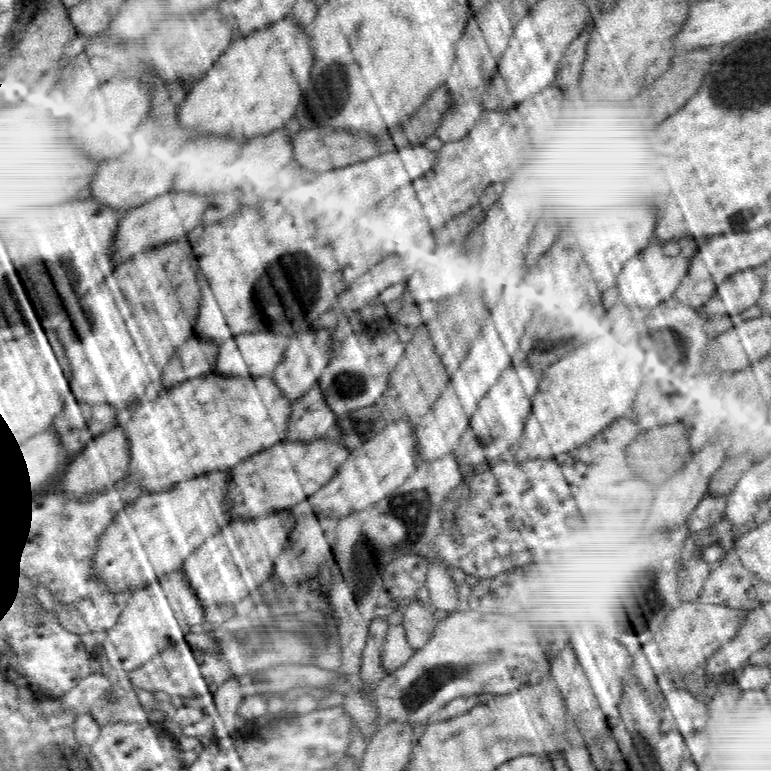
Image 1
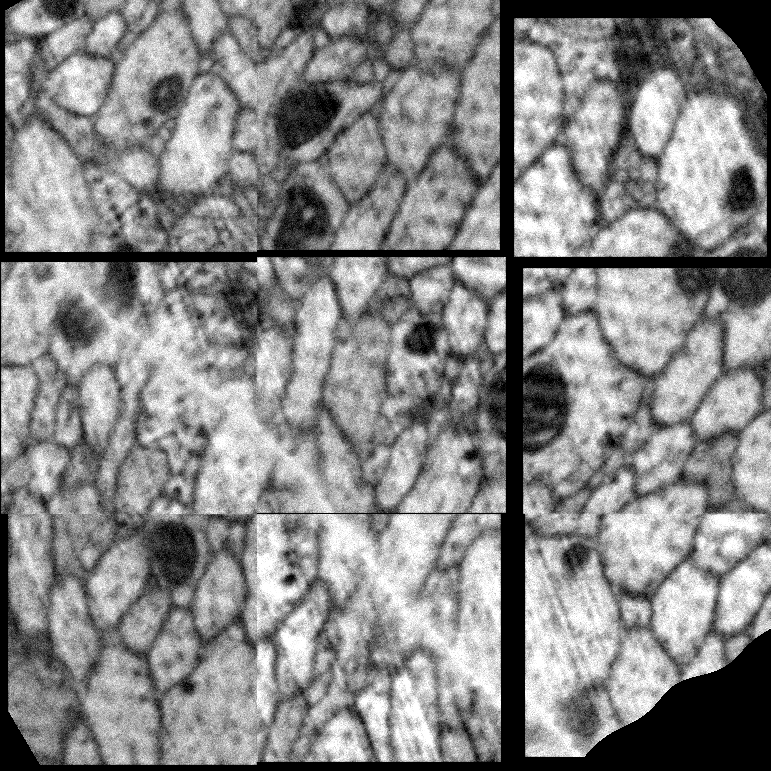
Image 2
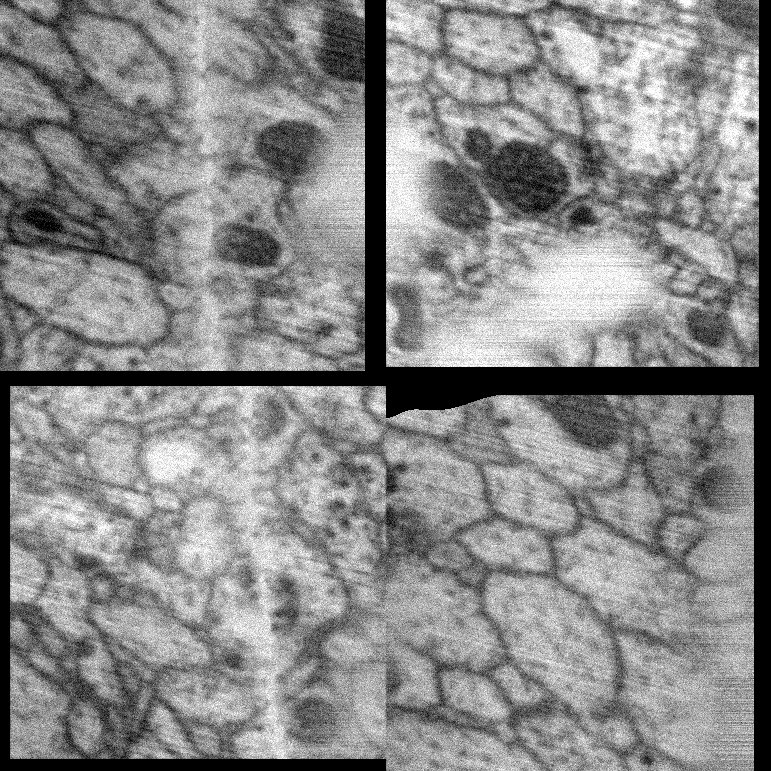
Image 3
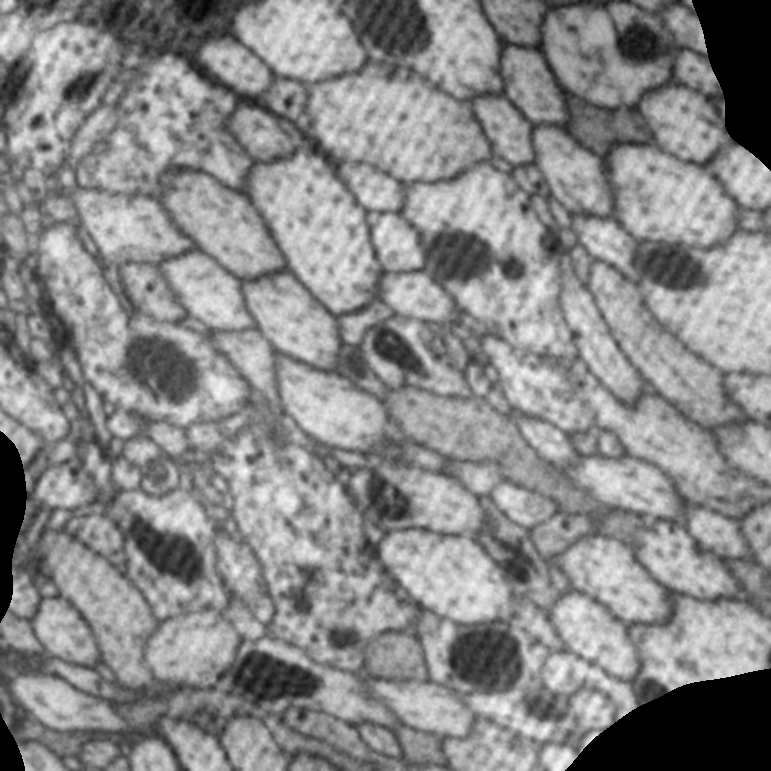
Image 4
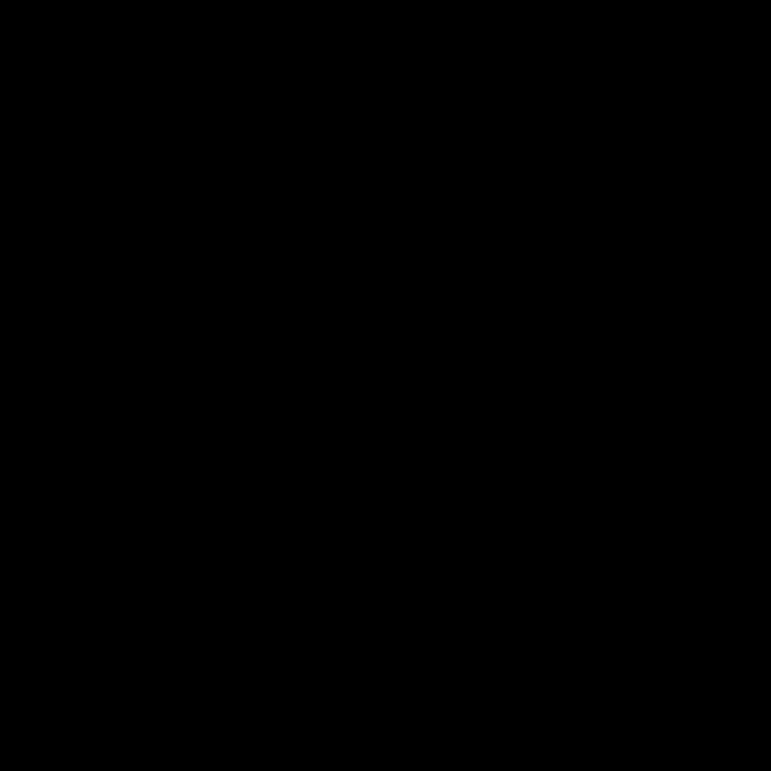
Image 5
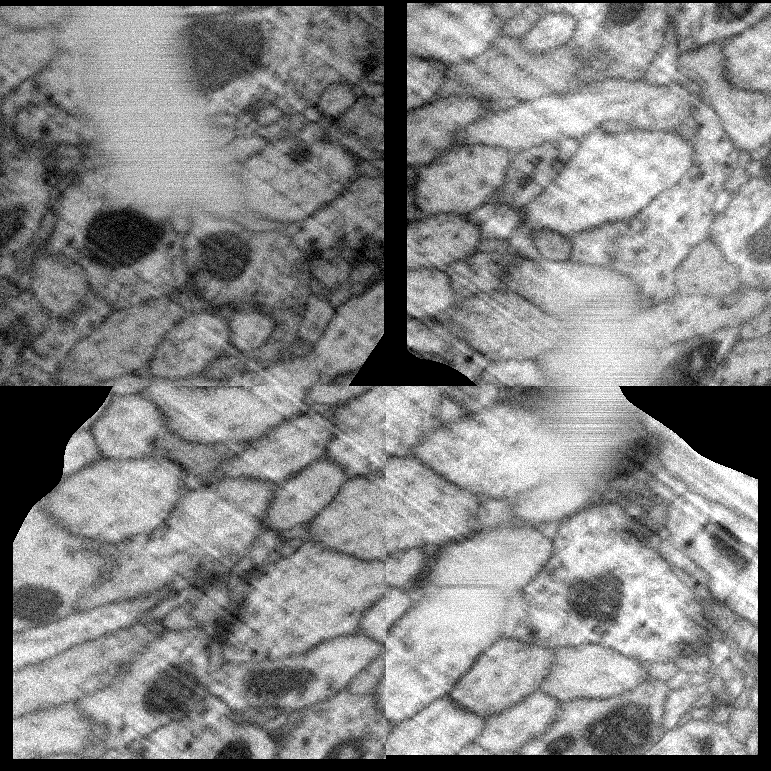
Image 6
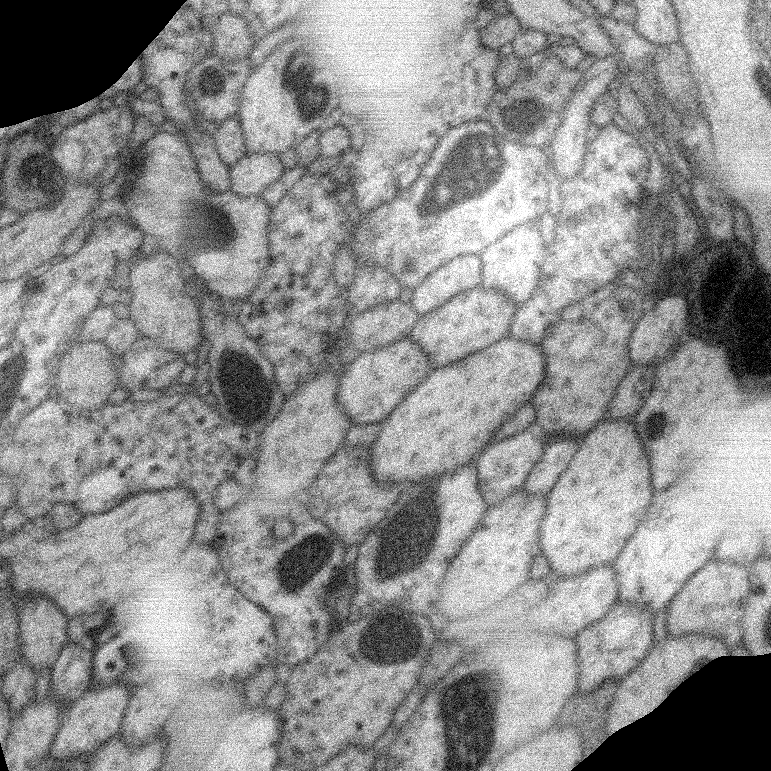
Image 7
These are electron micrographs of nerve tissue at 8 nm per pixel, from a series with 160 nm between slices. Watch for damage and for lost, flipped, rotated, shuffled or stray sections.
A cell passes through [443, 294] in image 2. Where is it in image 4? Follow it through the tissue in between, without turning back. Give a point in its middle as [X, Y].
[353, 327]

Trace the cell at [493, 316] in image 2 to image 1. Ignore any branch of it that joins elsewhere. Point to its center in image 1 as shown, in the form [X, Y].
[255, 354]

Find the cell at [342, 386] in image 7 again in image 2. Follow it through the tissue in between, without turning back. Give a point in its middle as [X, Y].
[427, 222]

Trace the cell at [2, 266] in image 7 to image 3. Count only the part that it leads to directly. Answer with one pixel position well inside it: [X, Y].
[158, 640]

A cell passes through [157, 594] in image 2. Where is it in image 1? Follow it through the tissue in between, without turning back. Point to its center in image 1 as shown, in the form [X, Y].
[742, 290]

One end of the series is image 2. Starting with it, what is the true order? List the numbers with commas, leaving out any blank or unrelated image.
2, 1, 4, 6, 3, 7

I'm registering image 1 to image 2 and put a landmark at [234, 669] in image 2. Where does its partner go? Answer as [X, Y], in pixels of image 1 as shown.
[663, 223]

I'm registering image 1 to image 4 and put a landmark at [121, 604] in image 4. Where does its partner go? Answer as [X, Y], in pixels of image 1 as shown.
[530, 706]

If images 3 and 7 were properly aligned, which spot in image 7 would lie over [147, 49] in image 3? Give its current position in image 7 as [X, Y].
[274, 746]

